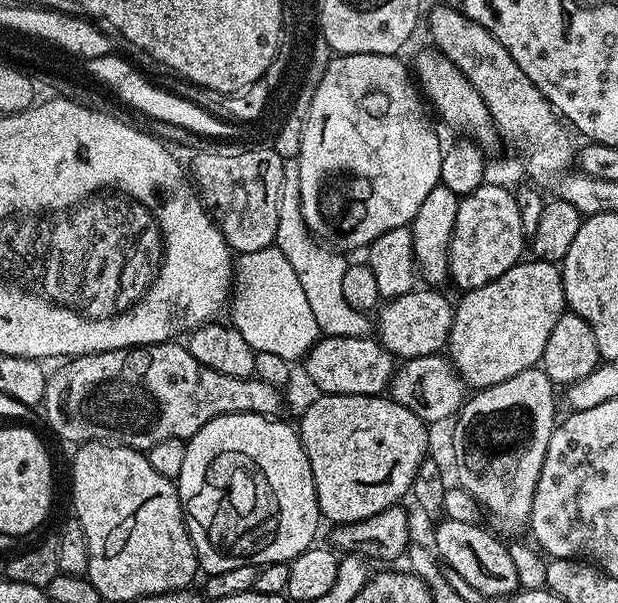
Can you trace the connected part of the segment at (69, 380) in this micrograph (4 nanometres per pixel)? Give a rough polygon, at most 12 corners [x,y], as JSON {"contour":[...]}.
{"contour":[[180,342],[71,357],[42,409],[73,445],[147,453],[281,389]]}

